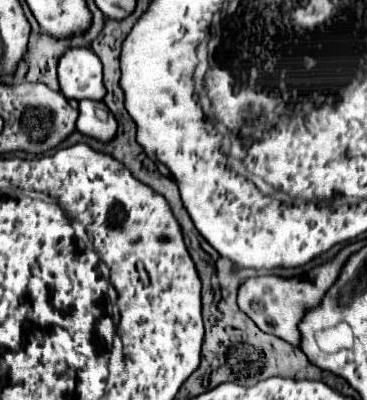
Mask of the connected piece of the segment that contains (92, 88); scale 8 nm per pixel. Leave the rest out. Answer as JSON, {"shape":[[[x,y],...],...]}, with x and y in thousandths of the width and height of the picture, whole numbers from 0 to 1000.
{"shape":[[[199,120],[161,150],[161,210],[183,250],[281,250],[286,215],[275,155],[253,125]]]}

